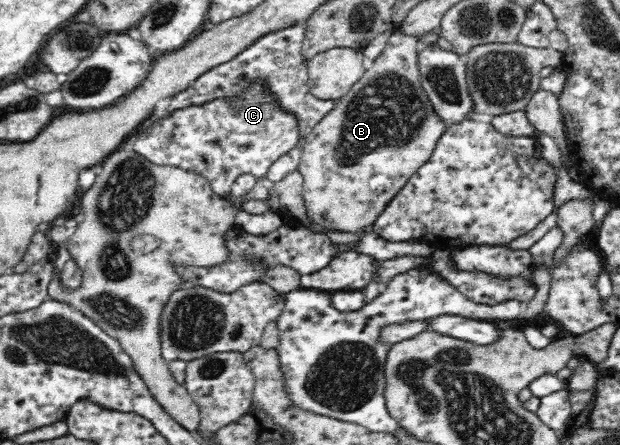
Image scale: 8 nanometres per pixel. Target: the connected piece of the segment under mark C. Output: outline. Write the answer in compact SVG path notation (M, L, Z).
M255 82L238 100L213 100L202 106L191 106L175 110L170 116L153 122L147 129L136 134L134 151L157 165L181 168L185 171L205 177L210 181L212 190L227 197L231 186L239 175L251 173L257 179L266 175L269 168L280 157L301 144L299 126L295 116L285 112L275 104L269 92Z

